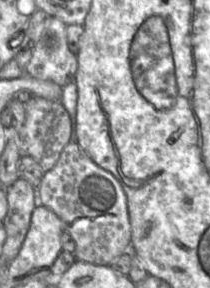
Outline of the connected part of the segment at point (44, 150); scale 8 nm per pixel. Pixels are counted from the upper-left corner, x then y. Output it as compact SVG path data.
M32 96L25 104L25 123L18 133L20 156L32 157L45 173L58 161L62 150L71 140L71 117L60 101Z

